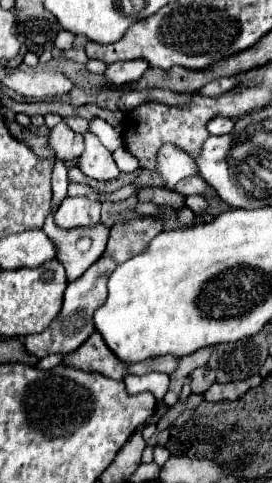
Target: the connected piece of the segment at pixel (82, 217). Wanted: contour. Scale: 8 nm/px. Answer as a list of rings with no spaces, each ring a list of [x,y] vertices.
[[[65,197],[57,211],[55,223],[63,229],[81,227],[81,225],[97,225],[101,213],[101,203],[87,197]]]

